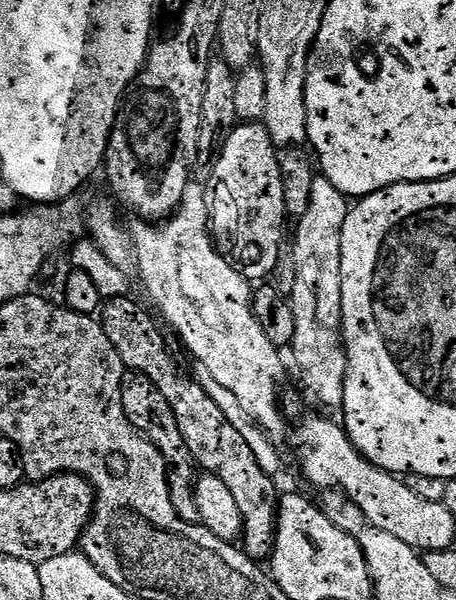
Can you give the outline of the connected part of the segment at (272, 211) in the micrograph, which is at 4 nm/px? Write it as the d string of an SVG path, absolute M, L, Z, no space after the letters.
M240 122L232 129L232 133L226 138L226 142L220 147L218 155L215 157L214 163L211 165L212 177L206 180L206 188L210 193L210 224L214 229L215 239L218 241L220 252L227 258L230 263L246 277L249 282L264 282L269 279L274 270L274 266L278 266L282 255L282 249L285 247L286 236L284 240L284 220L286 221L286 202L284 201L284 191L282 190L282 170L280 169L280 157L276 143L270 138L270 134L266 130L266 126L262 122Z

